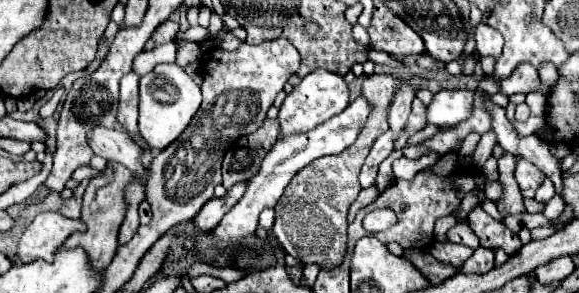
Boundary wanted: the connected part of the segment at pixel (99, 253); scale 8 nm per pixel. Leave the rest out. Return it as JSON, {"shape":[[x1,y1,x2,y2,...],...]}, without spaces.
{"shape":[[111,163,111,169,113,169,111,183,99,183,99,175,97,175,91,179,91,183,83,195,81,221,87,225,87,229,83,233,73,233,67,239,67,243,63,245,63,247,81,247,83,251,87,251,89,263,93,263,93,267,97,267,97,271,103,271,111,263,111,259,117,251,117,233,119,233,119,227,121,227,125,211,127,211,127,205,123,201,123,191,125,191,125,185,133,177,133,175,129,175,129,169,121,163]]}

